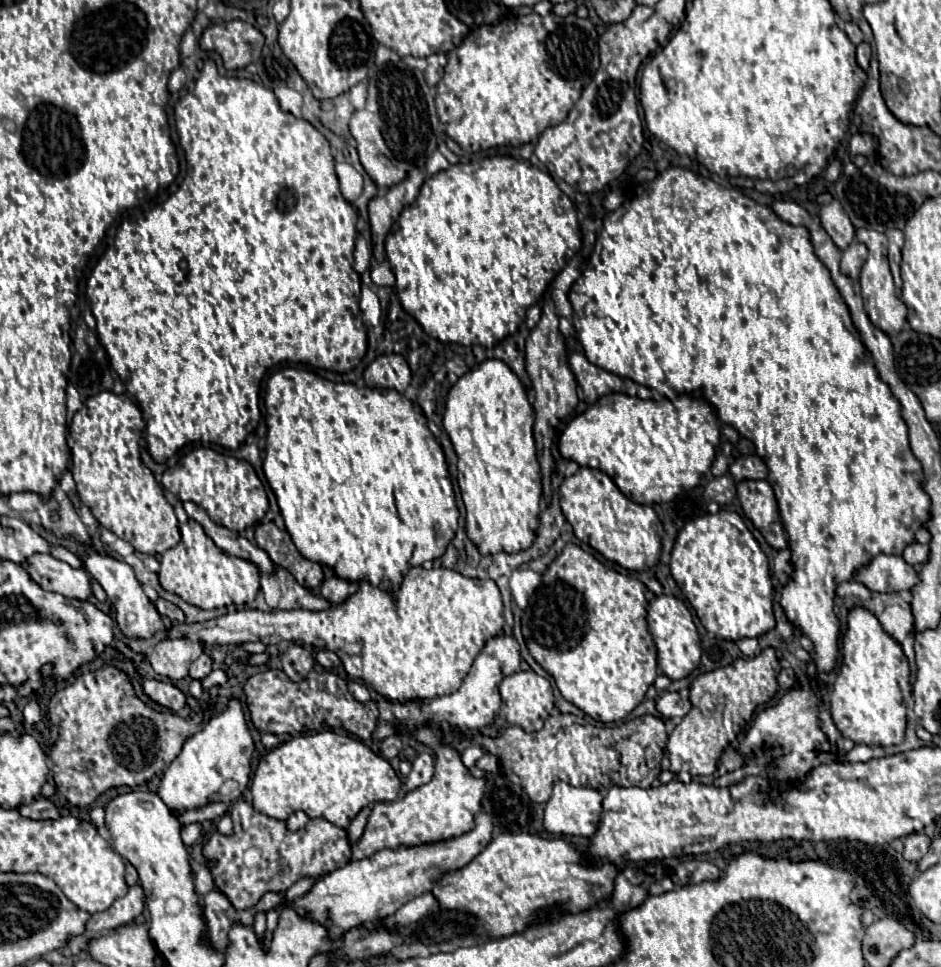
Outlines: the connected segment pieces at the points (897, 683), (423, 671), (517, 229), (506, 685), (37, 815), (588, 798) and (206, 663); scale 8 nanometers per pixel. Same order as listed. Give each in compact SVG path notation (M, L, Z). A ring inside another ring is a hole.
M864 606L850 608L842 638L842 666L830 690L832 718L838 730L856 744L892 746L904 740L910 668L902 646L882 628L874 612Z
M412 568L404 574L402 578L402 584L398 590L384 590L384 588L378 588L374 584L370 584L368 580L362 580L358 590L348 596L344 602L340 604L332 604L328 610L290 610L290 612L260 612L260 610L242 610L242 612L234 612L234 614L226 614L226 616L220 616L220 618L214 618L214 620L208 620L208 622L202 622L202 624L182 624L182 626L174 626L168 630L168 636L170 638L180 638L180 636L188 636L192 640L202 640L206 644L242 644L242 642L264 642L264 644L278 644L282 640L286 642L298 642L298 644L306 644L306 646L312 646L312 648L328 648L332 652L338 654L338 658L342 660L348 676L352 680L362 680L364 684L372 686L378 694L382 694L384 698L390 698L390 700L396 700L396 702L408 702L408 700L432 700L432 698L438 698L438 696L446 696L446 694L452 694L460 688L464 676L468 674L468 670L472 668L472 662L474 658L480 654L480 650L484 648L486 640L494 634L498 634L504 626L504 618L502 618L502 598L500 598L500 590L496 586L496 582L492 580L480 580L480 578L466 578L462 576L460 572L456 570L448 570L448 568L432 568L432 570L424 570L424 568Z
M488 156L480 162L468 162L468 164L454 164L448 170L442 170L430 178L424 180L418 198L414 204L410 204L386 236L386 258L392 266L392 272L396 276L396 294L400 298L402 308L412 314L420 326L440 342L454 342L462 346L470 344L482 344L486 348L496 346L506 336L514 334L522 320L526 318L526 310L540 300L540 296L548 290L550 282L556 278L556 274L576 256L580 250L580 226L576 220L576 208L574 204L564 196L564 192L558 188L558 184L552 180L552 176L538 166L530 164L528 160L516 160L510 156Z
M534 670L506 676L500 684L502 714L524 732L538 732L554 708L552 686Z
M36 798L32 804L20 806L20 814L26 818L32 818L32 820L46 820L46 818L56 820L56 818L60 818L58 808L48 798Z
M566 782L554 784L554 794L544 808L544 826L558 836L592 836L602 814L602 792L576 788Z
M202 654L202 656L200 656L198 660L194 660L192 666L190 666L190 678L194 678L194 680L206 678L210 672L212 672L212 660L210 660L208 654Z

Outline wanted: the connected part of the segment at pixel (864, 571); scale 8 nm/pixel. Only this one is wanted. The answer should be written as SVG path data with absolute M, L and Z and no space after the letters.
M878 554L876 558L872 558L872 562L862 566L854 574L854 580L862 582L870 592L898 592L898 590L910 590L918 582L918 574L910 564L906 564L906 560L902 556Z

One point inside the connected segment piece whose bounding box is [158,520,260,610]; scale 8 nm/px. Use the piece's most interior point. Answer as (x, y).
(199, 572)

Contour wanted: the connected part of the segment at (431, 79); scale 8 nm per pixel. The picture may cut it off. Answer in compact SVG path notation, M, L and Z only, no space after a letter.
M432 54L432 56L428 56L426 60L428 60L428 68L426 68L426 72L424 72L426 82L428 82L428 86L436 86L438 80L442 78L442 70L444 70L444 60L446 60L446 56L444 56L444 54Z

